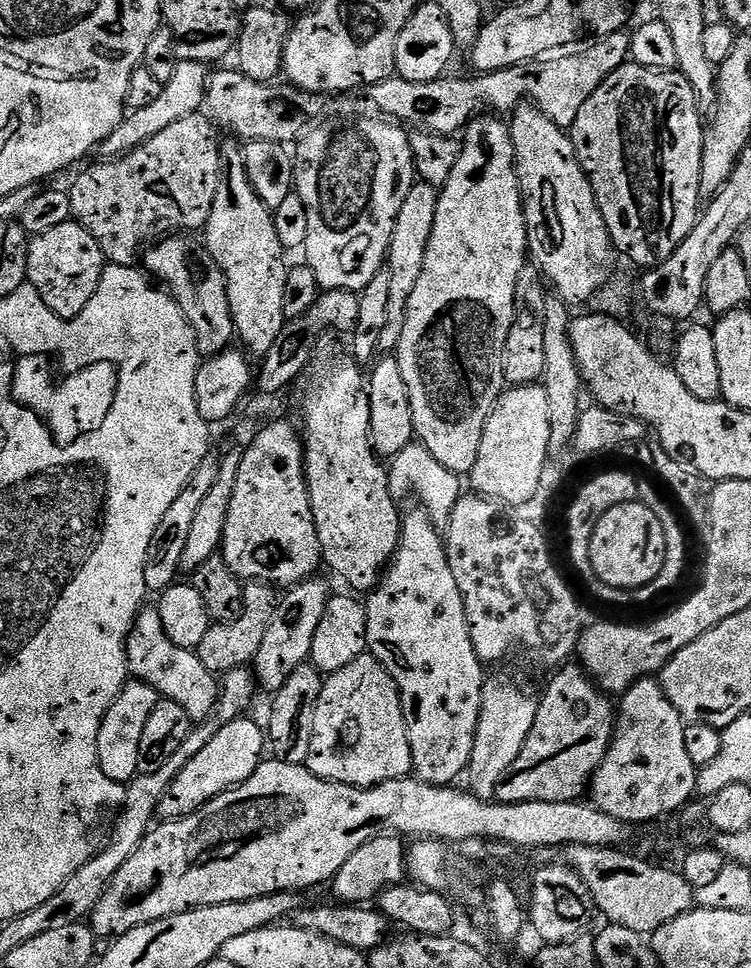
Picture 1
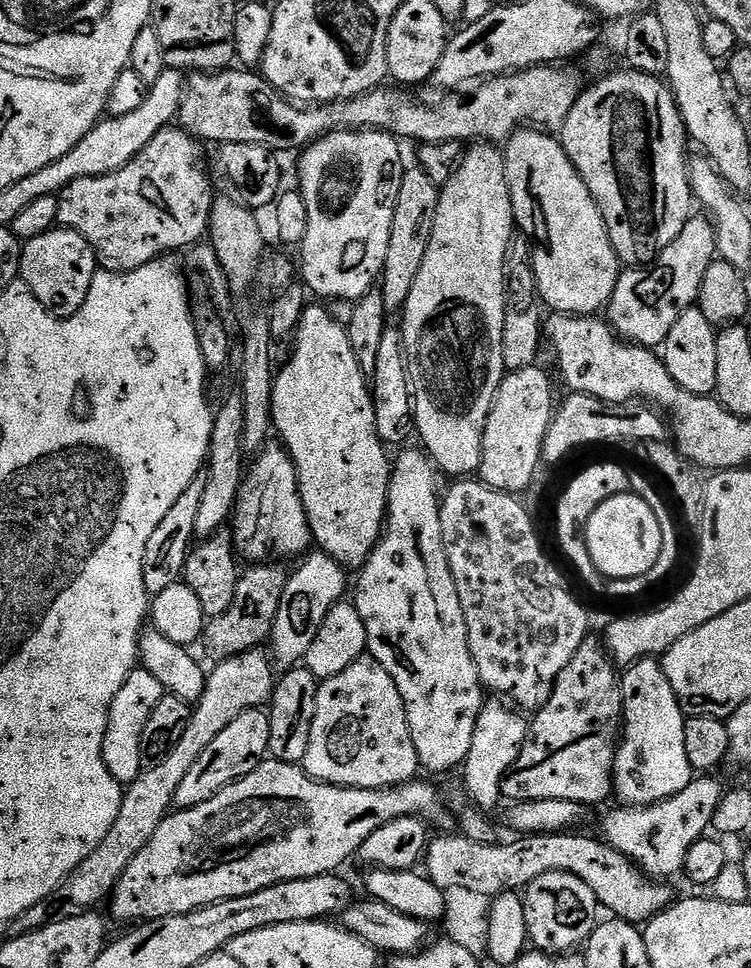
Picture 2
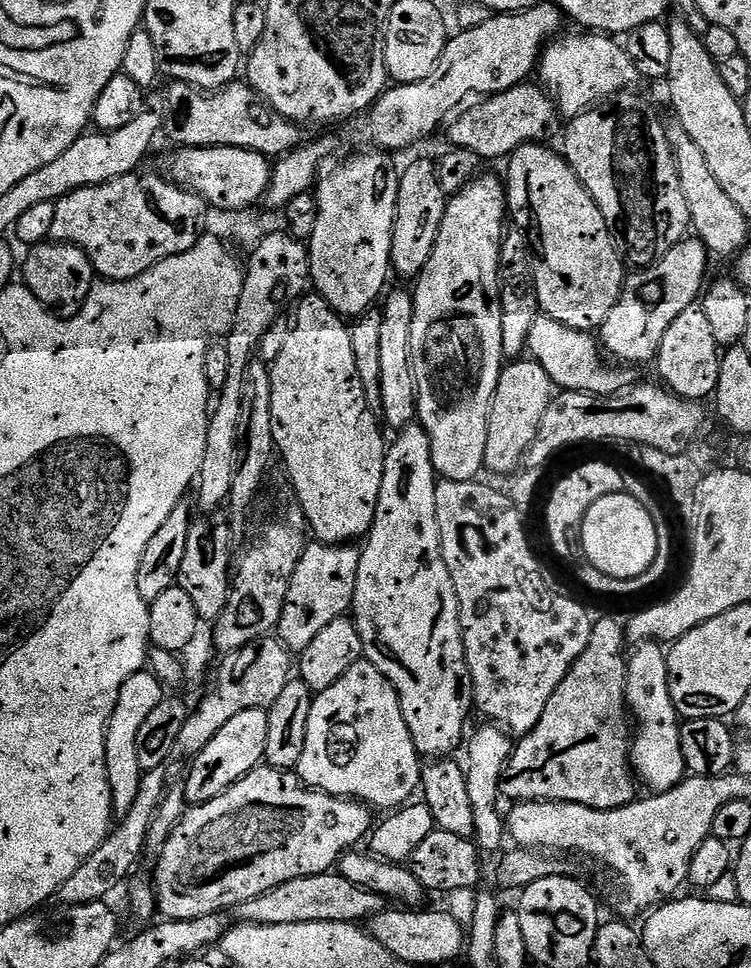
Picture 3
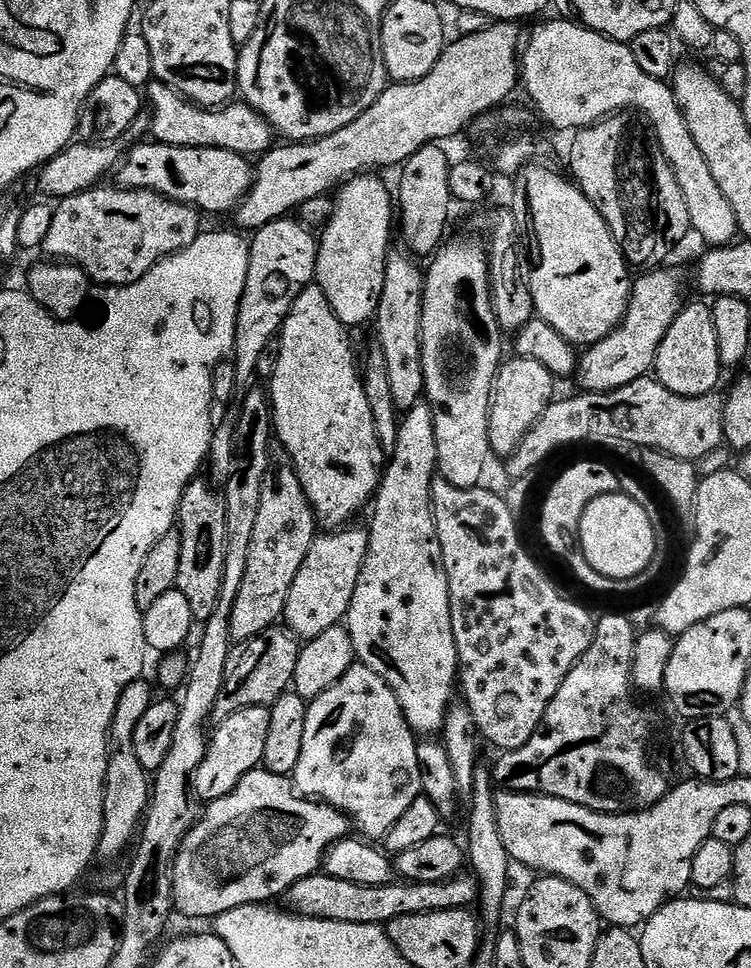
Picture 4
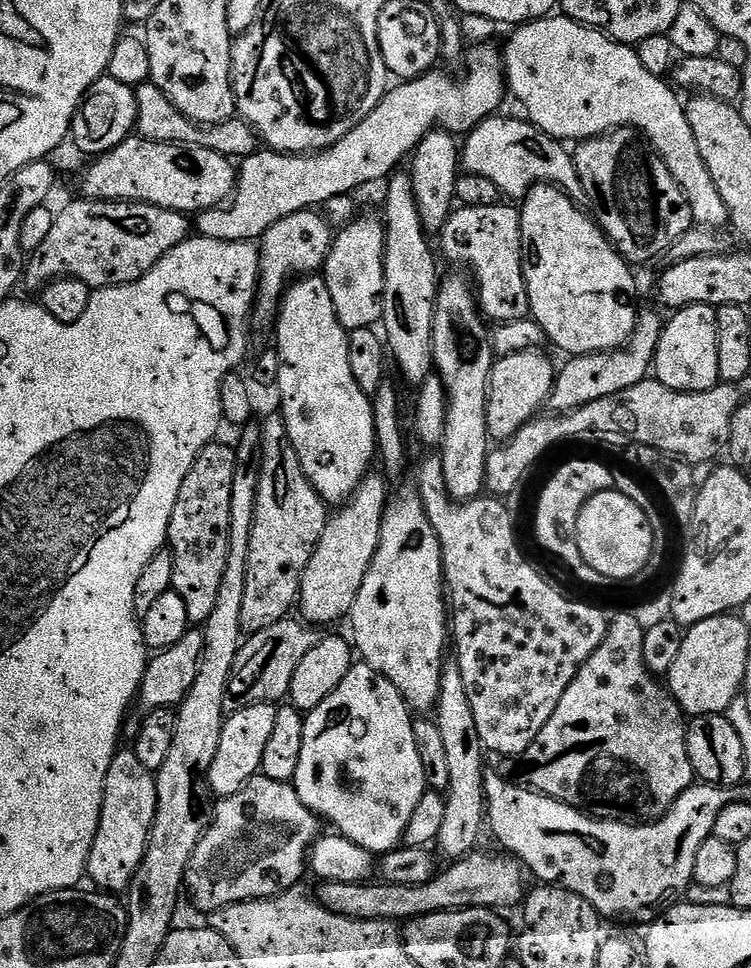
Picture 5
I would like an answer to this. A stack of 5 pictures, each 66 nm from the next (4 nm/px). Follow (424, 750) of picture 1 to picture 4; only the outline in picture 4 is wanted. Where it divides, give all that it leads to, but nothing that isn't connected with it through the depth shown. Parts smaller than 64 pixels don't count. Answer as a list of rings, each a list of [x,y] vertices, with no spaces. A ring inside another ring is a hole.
[[[421,402],[403,413],[398,442],[387,457],[371,509],[372,528],[367,529],[368,553],[362,562],[358,586],[346,617],[357,661],[388,680],[402,706],[406,722],[417,734],[436,734],[443,729],[448,710],[454,703],[452,695],[458,692],[460,674],[460,655],[450,618],[450,586],[442,564],[436,519],[432,516],[432,482],[438,476],[437,462],[434,414],[427,402]]]

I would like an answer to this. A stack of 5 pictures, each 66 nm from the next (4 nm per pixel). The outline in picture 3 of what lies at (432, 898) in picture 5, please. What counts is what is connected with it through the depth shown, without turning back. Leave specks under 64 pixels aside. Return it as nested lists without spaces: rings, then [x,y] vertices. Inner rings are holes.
[[[339,871],[323,872],[306,878],[290,878],[274,890],[266,890],[250,902],[242,902],[234,910],[235,919],[249,924],[266,926],[286,926],[287,924],[309,924],[310,922],[338,922],[339,924],[356,924],[367,922],[374,914],[383,912],[386,901],[383,896],[374,894],[362,886],[354,886]]]

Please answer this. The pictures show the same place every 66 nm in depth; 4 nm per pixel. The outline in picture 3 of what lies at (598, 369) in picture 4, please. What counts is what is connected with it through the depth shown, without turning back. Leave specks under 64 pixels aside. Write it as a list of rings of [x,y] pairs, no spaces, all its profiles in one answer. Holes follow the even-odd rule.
[[[685,238],[679,244],[675,244],[664,256],[661,256],[656,263],[633,271],[636,273],[633,276],[631,273],[624,281],[624,289],[614,310],[610,310],[610,318],[606,318],[606,322],[598,329],[598,340],[603,351],[613,361],[624,366],[651,365],[662,346],[662,338],[666,334],[666,330],[670,330],[670,322],[674,322],[674,318],[678,318],[678,314],[682,314],[682,310],[693,307],[697,303],[706,284],[704,271],[708,268],[708,260],[710,261],[710,253],[704,247],[704,243],[698,238]]]

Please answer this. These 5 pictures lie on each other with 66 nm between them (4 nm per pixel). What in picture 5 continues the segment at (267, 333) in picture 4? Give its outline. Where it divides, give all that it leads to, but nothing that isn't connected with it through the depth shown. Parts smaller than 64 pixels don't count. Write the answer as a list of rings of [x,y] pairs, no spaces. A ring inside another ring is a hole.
[[[316,210],[290,214],[261,236],[258,241],[260,250],[260,273],[256,283],[256,303],[252,305],[251,323],[260,328],[271,329],[276,317],[280,314],[280,306],[289,284],[294,278],[305,274],[316,274],[323,269],[326,258],[332,249],[334,239],[333,225],[328,223],[327,215]]]

